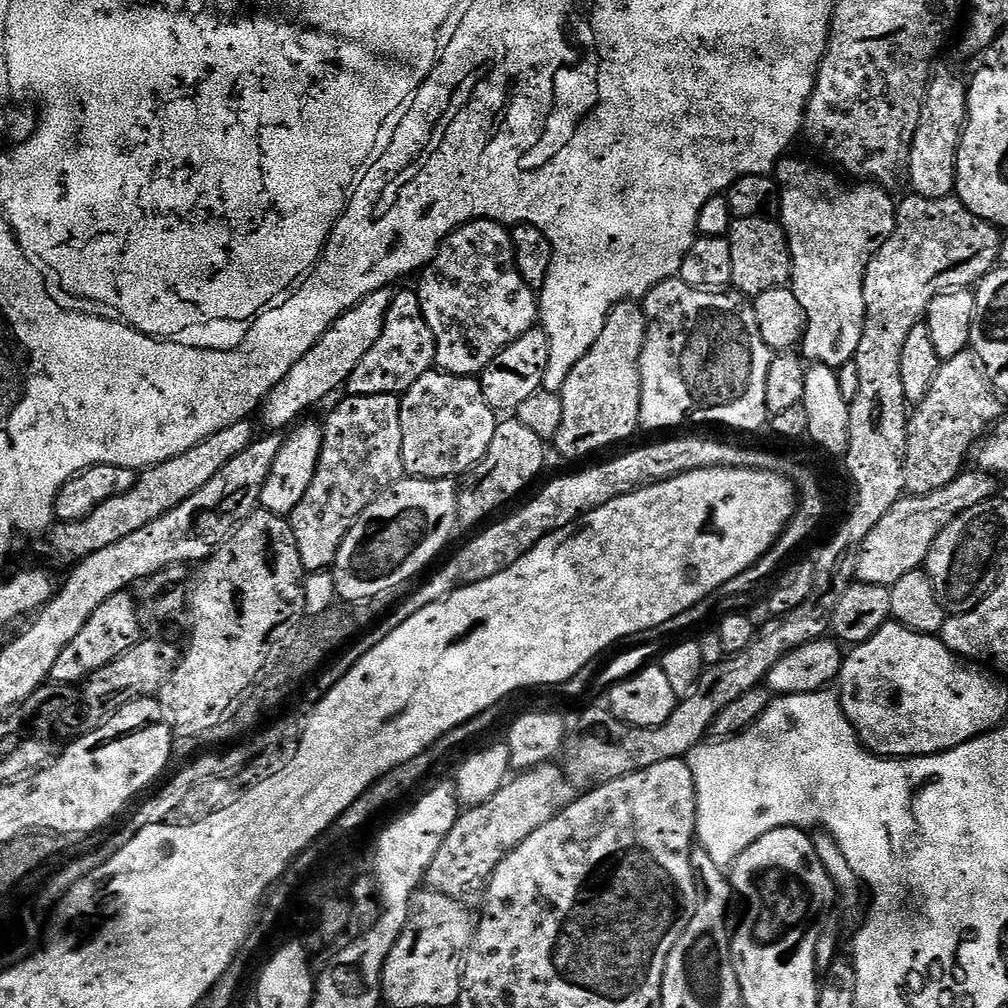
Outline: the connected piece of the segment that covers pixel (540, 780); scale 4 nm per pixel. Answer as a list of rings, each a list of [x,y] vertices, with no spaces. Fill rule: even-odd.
[[[556,762],[539,764],[536,768],[513,775],[486,804],[477,804],[461,811],[456,825],[430,863],[427,887],[463,904],[479,905],[485,899],[492,875],[502,860],[519,844],[526,842],[534,830],[549,824],[577,799],[577,785],[570,776],[569,780]]]

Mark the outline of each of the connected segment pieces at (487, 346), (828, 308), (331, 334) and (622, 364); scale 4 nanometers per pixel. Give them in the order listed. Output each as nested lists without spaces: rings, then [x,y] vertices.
[[[472,220],[449,234],[444,239],[440,249],[436,252],[435,258],[419,273],[418,279],[420,279],[418,291],[420,301],[422,302],[422,314],[426,318],[426,322],[436,339],[435,367],[441,372],[448,373],[449,376],[479,377],[486,370],[486,366],[490,366],[492,359],[501,350],[506,346],[510,346],[510,342],[522,338],[522,334],[526,334],[531,328],[537,327],[538,321],[540,320],[540,302],[537,289],[529,286],[522,278],[522,274],[518,274],[518,266],[514,258],[514,246],[512,245],[512,233],[505,225],[498,223],[496,220]]]
[[[781,160],[774,169],[774,179],[778,185],[778,220],[788,236],[792,255],[790,287],[808,315],[802,341],[803,359],[839,370],[855,361],[858,342],[862,342],[866,270],[890,234],[894,234],[897,201],[892,201],[893,193],[889,189],[871,182],[856,182],[853,188],[847,188],[834,173],[804,160]]]
[[[391,287],[380,288],[374,294],[370,294],[362,302],[358,302],[336,323],[325,336],[294,366],[290,366],[290,374],[274,386],[274,390],[267,396],[262,405],[264,412],[264,424],[267,431],[272,434],[280,434],[291,429],[301,419],[303,412],[311,410],[315,404],[320,404],[331,392],[336,392],[347,385],[350,374],[354,374],[354,366],[370,354],[374,342],[382,338],[382,330],[386,326],[386,316],[392,306],[394,292]]]
[[[624,300],[614,306],[612,313],[606,318],[606,326],[602,334],[598,334],[598,342],[590,346],[590,350],[570,370],[559,394],[562,398],[562,426],[554,441],[554,447],[568,460],[580,460],[583,456],[592,456],[611,444],[620,444],[624,440],[624,431],[628,424],[634,430],[640,428],[640,407],[642,406],[642,378],[640,377],[640,359],[644,349],[644,339],[648,329],[648,319],[644,313],[643,303],[636,300]]]

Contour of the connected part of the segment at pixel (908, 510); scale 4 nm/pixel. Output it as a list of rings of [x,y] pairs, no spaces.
[[[965,470],[946,486],[925,496],[908,494],[900,499],[890,514],[870,530],[858,549],[856,575],[859,583],[891,586],[898,578],[906,578],[906,574],[923,569],[938,534],[942,534],[950,522],[962,518],[966,510],[974,510],[974,506],[982,506],[997,495],[997,477],[987,470],[975,471]]]

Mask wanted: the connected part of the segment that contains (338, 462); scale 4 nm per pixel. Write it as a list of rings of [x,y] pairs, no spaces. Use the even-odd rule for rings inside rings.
[[[378,394],[377,396],[350,396],[345,395],[344,401],[333,410],[328,416],[328,421],[323,421],[324,441],[322,442],[322,450],[318,458],[318,466],[314,470],[314,482],[310,482],[310,490],[306,490],[302,502],[298,502],[298,506],[294,506],[290,517],[292,533],[294,534],[294,542],[298,546],[298,554],[302,558],[302,566],[305,573],[326,572],[331,569],[336,562],[336,555],[342,546],[342,542],[346,538],[346,534],[350,534],[350,530],[354,526],[354,522],[358,522],[358,518],[363,512],[374,503],[382,493],[390,490],[390,486],[394,486],[398,481],[405,479],[406,473],[402,466],[402,418],[400,417],[399,395],[391,396],[390,394]]]

